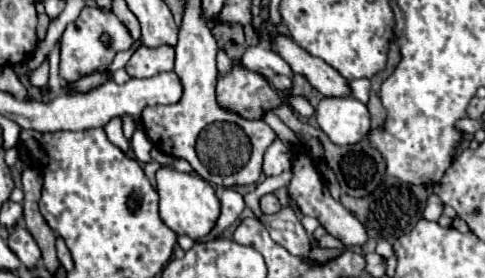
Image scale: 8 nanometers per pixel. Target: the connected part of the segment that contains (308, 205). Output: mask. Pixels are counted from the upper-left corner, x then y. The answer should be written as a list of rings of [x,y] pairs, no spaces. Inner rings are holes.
[[[299,151],[295,161],[293,161],[293,179],[289,183],[289,195],[291,195],[291,203],[295,207],[299,207],[299,211],[303,215],[317,217],[319,223],[327,229],[327,233],[331,233],[333,237],[341,239],[345,243],[345,247],[363,247],[367,243],[369,237],[367,237],[367,229],[363,227],[363,223],[359,223],[359,219],[355,219],[341,203],[337,203],[331,197],[325,181],[317,173],[311,157],[305,151]]]

